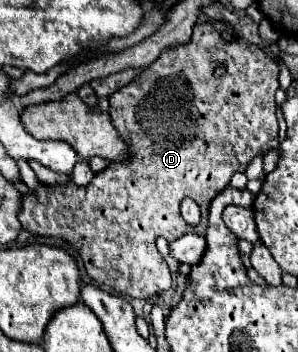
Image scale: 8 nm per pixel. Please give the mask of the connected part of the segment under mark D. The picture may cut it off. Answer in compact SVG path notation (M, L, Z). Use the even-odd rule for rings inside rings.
M210 23L196 25L188 43L162 51L134 81L110 95L110 117L128 145L128 157L108 163L104 171L94 175L88 187L77 186L70 179L66 187L42 185L32 195L24 195L20 209L22 227L34 235L64 239L82 257L88 275L98 285L110 287L116 293L148 299L158 295L158 291L170 289L172 277L156 247L156 237L162 235L174 241L186 233L206 233L210 201L230 185L230 177L236 171L246 171L250 161L278 137L274 103L274 93L280 87L278 75L278 61L270 59L258 45L244 39L224 41ZM218 65L226 69L222 77L214 75ZM184 197L192 197L202 209L202 219L196 227L182 229L178 205Z

